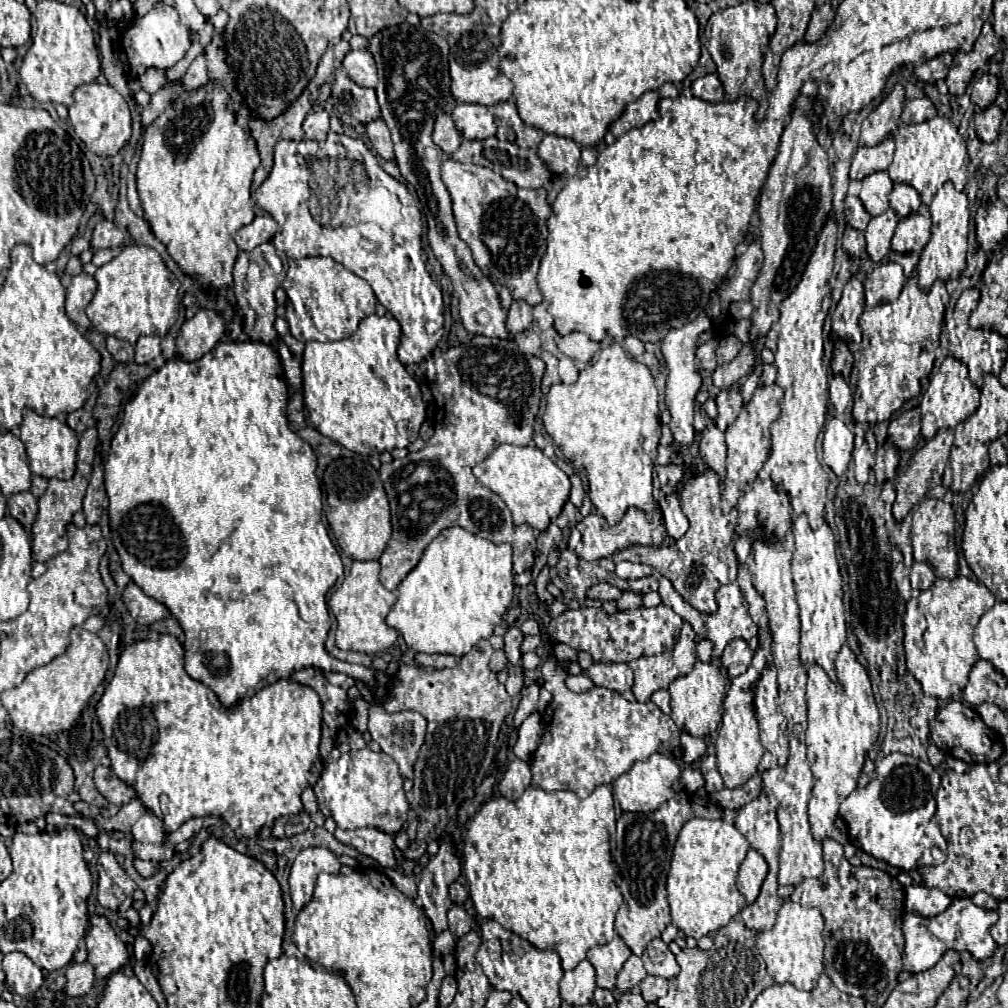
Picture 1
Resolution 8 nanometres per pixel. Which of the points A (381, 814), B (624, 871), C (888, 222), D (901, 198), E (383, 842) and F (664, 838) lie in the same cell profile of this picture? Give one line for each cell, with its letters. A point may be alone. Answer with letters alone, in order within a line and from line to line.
A
B F
C
D
E

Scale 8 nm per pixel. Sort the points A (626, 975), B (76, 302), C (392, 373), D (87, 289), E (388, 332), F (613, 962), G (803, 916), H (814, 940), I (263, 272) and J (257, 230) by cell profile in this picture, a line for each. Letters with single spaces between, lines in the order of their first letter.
A
B D
C E
F
G H
I
J

